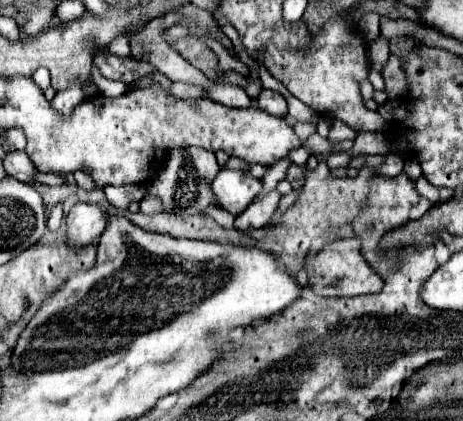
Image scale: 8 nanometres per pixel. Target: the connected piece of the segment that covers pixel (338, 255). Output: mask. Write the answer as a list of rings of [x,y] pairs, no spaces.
[[[339,240],[325,246],[317,256],[307,258],[305,268],[309,272],[309,286],[315,294],[325,298],[343,298],[343,296],[363,296],[381,292],[385,282],[383,278],[365,262],[359,252],[359,240]]]

